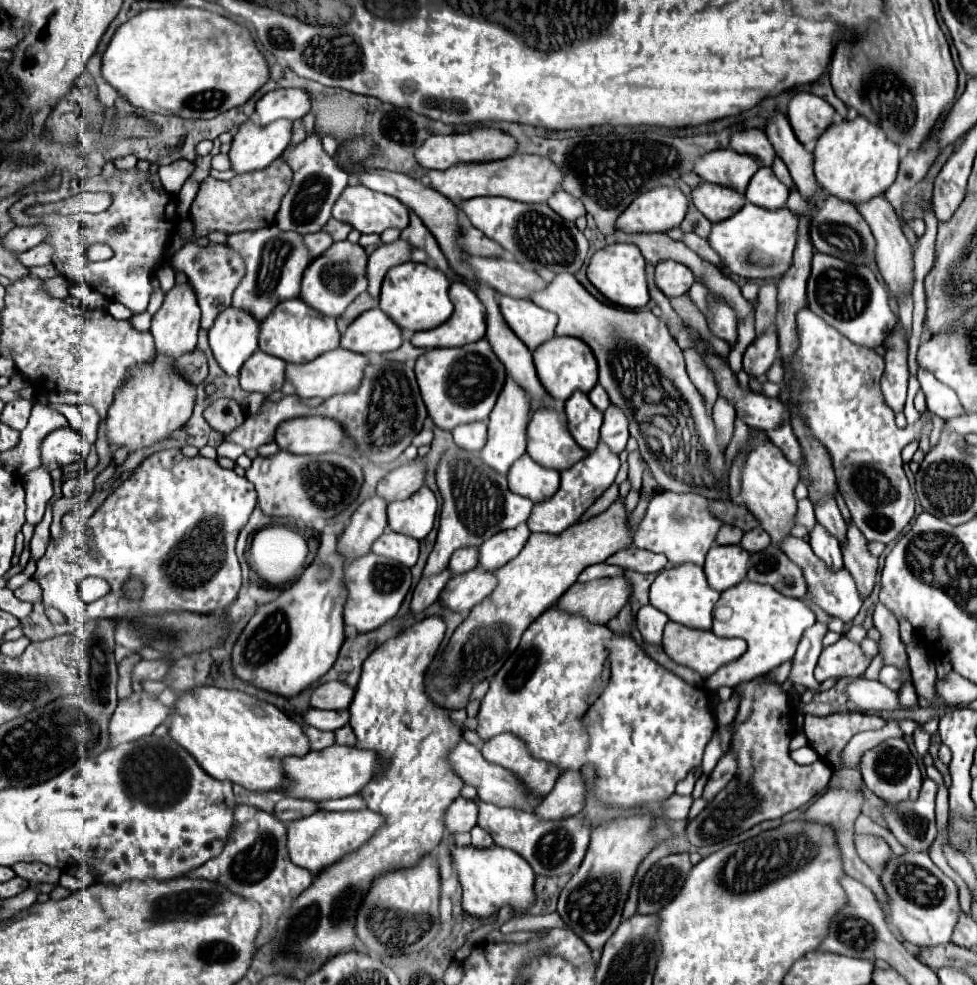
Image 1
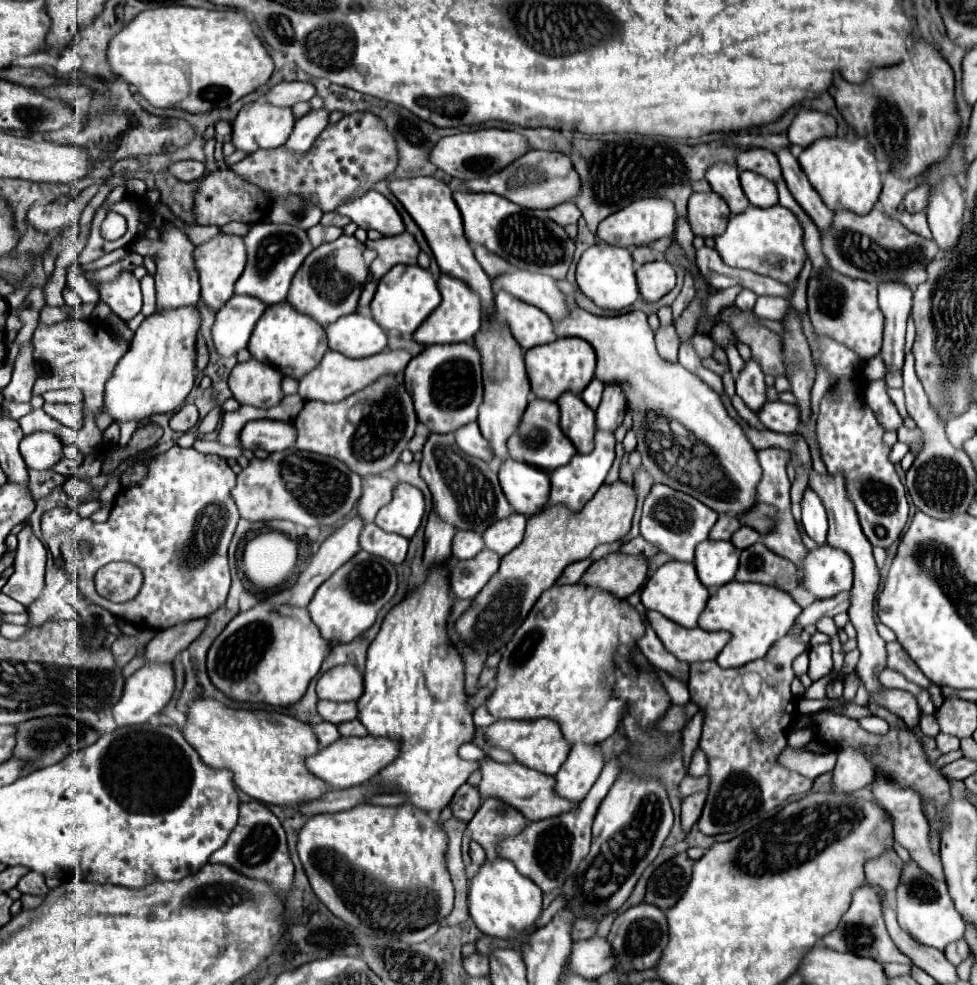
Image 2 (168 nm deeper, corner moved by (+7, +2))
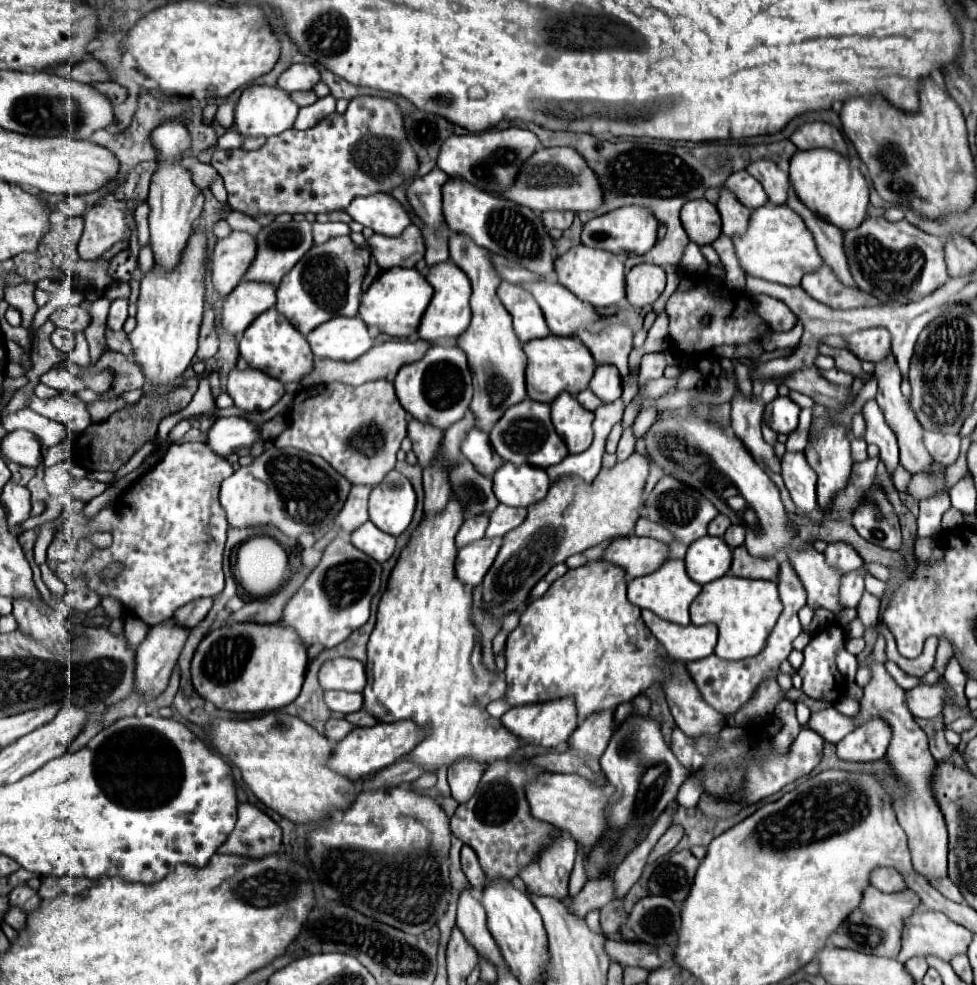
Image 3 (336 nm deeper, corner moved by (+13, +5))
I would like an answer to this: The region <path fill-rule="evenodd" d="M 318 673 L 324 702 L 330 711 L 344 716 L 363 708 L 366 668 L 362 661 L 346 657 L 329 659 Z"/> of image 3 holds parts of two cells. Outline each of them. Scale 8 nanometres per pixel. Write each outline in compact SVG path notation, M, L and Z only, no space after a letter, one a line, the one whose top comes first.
M329 659L319 669L319 685L323 691L362 693L366 685L366 668L357 659Z
M325 691L325 705L330 711L348 715L363 708L363 694L348 691Z

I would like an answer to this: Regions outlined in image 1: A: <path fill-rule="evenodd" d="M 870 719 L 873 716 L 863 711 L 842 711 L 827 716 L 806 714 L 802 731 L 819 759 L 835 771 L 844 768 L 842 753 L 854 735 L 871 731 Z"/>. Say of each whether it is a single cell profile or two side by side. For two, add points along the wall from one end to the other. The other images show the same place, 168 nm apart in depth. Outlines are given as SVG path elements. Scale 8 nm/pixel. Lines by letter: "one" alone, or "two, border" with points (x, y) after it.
A: one

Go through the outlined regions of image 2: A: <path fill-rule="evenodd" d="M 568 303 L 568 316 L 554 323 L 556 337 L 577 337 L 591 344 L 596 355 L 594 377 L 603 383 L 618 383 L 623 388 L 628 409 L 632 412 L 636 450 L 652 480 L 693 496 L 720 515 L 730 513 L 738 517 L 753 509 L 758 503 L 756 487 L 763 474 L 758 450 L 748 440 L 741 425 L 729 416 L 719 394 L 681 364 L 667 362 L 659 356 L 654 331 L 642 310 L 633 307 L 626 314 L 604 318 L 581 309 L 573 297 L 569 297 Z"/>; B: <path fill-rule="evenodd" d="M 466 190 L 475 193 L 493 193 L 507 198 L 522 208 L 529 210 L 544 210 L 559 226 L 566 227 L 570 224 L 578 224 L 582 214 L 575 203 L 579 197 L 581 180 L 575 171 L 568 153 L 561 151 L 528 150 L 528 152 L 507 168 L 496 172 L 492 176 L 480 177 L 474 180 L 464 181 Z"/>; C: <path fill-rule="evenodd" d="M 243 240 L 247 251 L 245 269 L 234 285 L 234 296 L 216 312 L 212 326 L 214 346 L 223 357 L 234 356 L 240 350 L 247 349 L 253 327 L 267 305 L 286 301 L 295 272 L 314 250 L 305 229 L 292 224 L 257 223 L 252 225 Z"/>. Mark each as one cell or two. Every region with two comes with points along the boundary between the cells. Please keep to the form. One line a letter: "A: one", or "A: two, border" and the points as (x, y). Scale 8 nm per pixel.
A: one
B: two, border (574, 202), (565, 201), (558, 203), (546, 211)
C: two, border (234, 294), (251, 295), (267, 304)

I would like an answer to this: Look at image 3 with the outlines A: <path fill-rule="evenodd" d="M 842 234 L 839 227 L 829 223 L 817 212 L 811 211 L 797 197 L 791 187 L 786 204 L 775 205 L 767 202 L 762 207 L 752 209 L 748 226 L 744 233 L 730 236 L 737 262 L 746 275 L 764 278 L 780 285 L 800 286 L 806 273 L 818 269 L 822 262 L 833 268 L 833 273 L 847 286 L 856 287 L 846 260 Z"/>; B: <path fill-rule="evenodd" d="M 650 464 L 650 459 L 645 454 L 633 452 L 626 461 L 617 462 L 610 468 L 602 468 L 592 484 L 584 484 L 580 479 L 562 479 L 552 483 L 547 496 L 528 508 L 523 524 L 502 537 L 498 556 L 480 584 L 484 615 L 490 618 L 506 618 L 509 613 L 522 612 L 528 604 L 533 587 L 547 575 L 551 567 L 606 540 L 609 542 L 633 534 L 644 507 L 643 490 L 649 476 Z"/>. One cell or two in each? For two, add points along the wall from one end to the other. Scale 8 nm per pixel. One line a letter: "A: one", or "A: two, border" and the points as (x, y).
A: two, border (786, 204), (802, 219), (808, 228), (814, 240), (816, 251), (823, 261)
B: one

